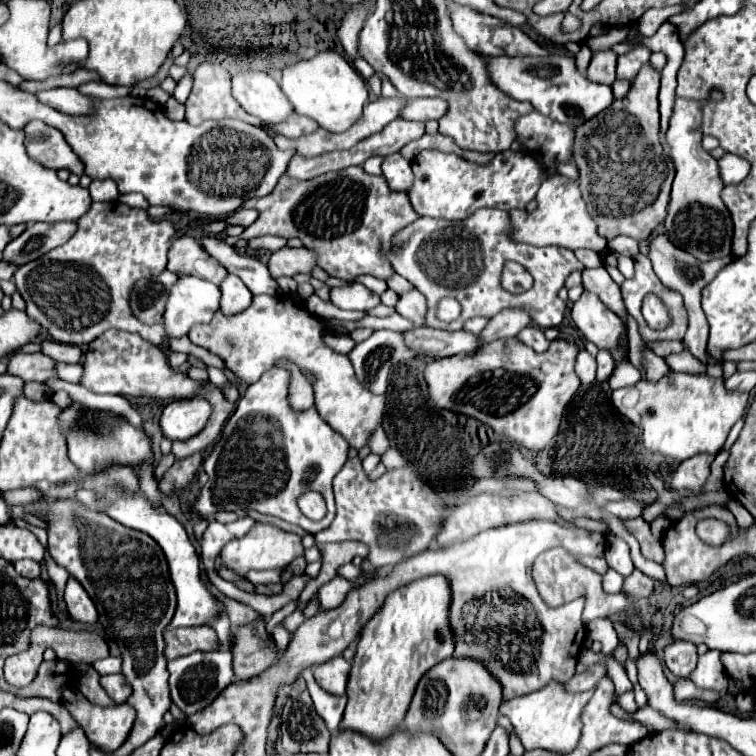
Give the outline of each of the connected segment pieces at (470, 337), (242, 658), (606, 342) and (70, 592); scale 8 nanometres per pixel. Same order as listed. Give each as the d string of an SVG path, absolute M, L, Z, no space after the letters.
M417 328L405 332L405 338L413 350L419 354L433 356L433 358L447 358L455 354L473 354L481 348L479 334L459 330L459 332L445 332L433 328Z
M265 622L239 628L231 652L237 680L251 680L267 670L275 662L275 646L267 640Z
M583 292L581 298L573 304L571 316L575 326L585 334L589 342L599 348L609 348L615 362L623 358L625 352L619 348L619 336L625 326L619 316L603 306L603 302L595 294Z
M75 578L67 580L65 602L67 602L67 608L69 608L69 616L73 620L87 622L87 624L97 622L97 608L93 604L93 600L87 596L83 586Z

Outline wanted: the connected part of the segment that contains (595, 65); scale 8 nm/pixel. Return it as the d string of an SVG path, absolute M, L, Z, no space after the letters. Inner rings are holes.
M611 48L595 52L587 68L587 78L593 78L593 82L601 82L601 84L613 84L617 80L615 78L615 58L617 54Z

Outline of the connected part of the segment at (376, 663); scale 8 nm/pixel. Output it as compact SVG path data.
M425 576L421 580L413 580L395 592L391 592L379 612L371 616L359 636L359 646L353 658L353 666L349 672L347 682L347 708L343 714L343 728L359 730L369 738L385 738L395 730L411 702L411 694L419 678L425 674L427 668L435 666L443 658L449 658L455 650L455 634L449 622L449 608L451 608L451 582L445 576Z

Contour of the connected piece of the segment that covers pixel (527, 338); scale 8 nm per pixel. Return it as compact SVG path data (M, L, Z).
M527 326L527 328L523 328L523 332L519 334L519 338L521 338L527 346L531 346L535 352L545 352L545 350L549 350L549 346L551 346L551 340L547 340L545 334L543 334L543 330L537 328L537 326Z

